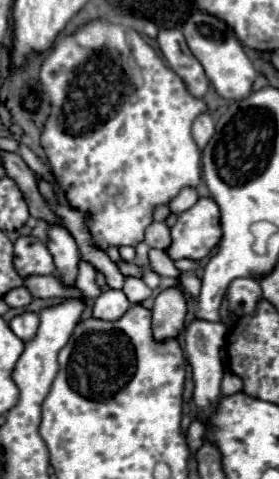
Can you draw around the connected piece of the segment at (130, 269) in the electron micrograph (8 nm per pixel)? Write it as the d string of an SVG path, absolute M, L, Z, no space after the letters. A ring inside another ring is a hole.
M119 261L117 267L123 277L143 277L143 273L145 273L141 267L137 267L135 263L127 263L127 261Z

